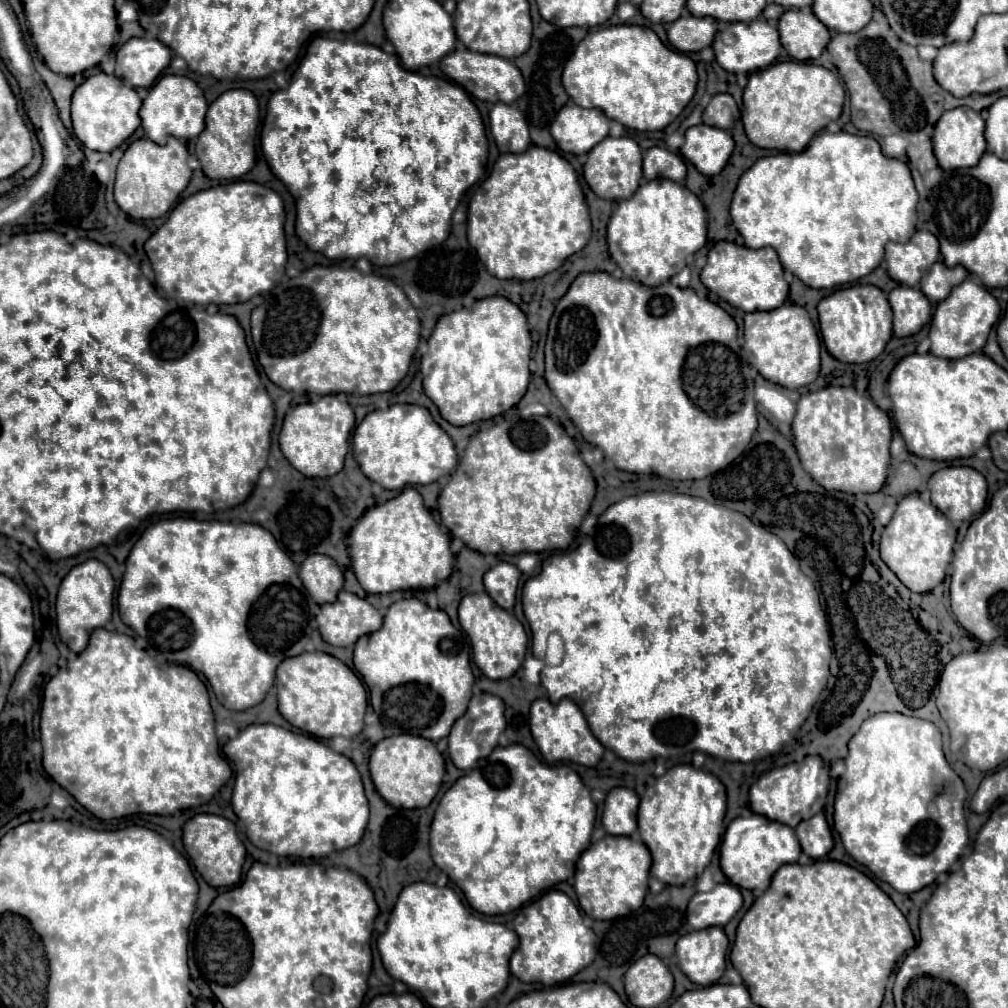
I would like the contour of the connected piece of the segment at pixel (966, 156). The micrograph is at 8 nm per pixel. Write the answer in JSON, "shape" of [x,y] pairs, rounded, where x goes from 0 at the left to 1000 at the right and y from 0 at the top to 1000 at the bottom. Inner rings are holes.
{"shape":[[[947,106],[943,110],[938,110],[934,118],[928,122],[928,134],[926,134],[926,148],[932,160],[932,166],[938,170],[967,166],[967,162],[971,162],[979,146],[975,132],[977,132],[977,120],[963,106]]]}

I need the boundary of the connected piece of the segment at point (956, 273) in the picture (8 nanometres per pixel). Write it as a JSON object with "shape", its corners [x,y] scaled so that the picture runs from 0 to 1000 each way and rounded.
{"shape":[[[930,259],[914,277],[914,289],[920,293],[920,297],[924,297],[926,301],[932,301],[936,297],[939,297],[939,293],[943,291],[943,287],[947,283],[951,283],[953,279],[957,279],[959,275],[959,267],[953,263],[947,265],[939,265],[936,259]]]}

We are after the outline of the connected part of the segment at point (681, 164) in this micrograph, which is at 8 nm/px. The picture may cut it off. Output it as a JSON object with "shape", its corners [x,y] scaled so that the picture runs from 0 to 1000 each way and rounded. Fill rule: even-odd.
{"shape":[[[646,146],[638,154],[638,176],[642,180],[646,178],[678,180],[680,172],[682,172],[680,160],[672,152],[666,152],[656,146]]]}

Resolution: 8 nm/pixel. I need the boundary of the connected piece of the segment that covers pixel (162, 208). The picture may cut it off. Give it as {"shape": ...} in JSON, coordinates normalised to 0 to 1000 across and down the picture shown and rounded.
{"shape":[[[150,138],[132,140],[116,164],[114,199],[132,217],[158,217],[170,209],[182,188],[188,184],[191,170],[186,164],[188,150],[184,140],[166,138],[166,144],[156,144]]]}

